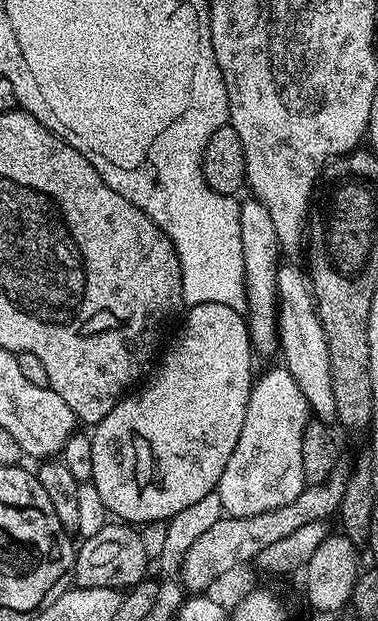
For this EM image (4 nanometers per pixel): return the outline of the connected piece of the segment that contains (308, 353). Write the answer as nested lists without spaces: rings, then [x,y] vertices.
[[[280,264],[277,273],[277,289],[279,291],[279,348],[278,352],[283,353],[282,368],[297,379],[297,385],[305,395],[307,402],[310,403],[312,412],[318,420],[324,423],[331,423],[337,417],[337,399],[333,395],[333,371],[329,363],[329,343],[325,339],[325,327],[321,327],[321,319],[315,310],[315,294],[311,291],[309,273],[302,264],[287,265]]]

